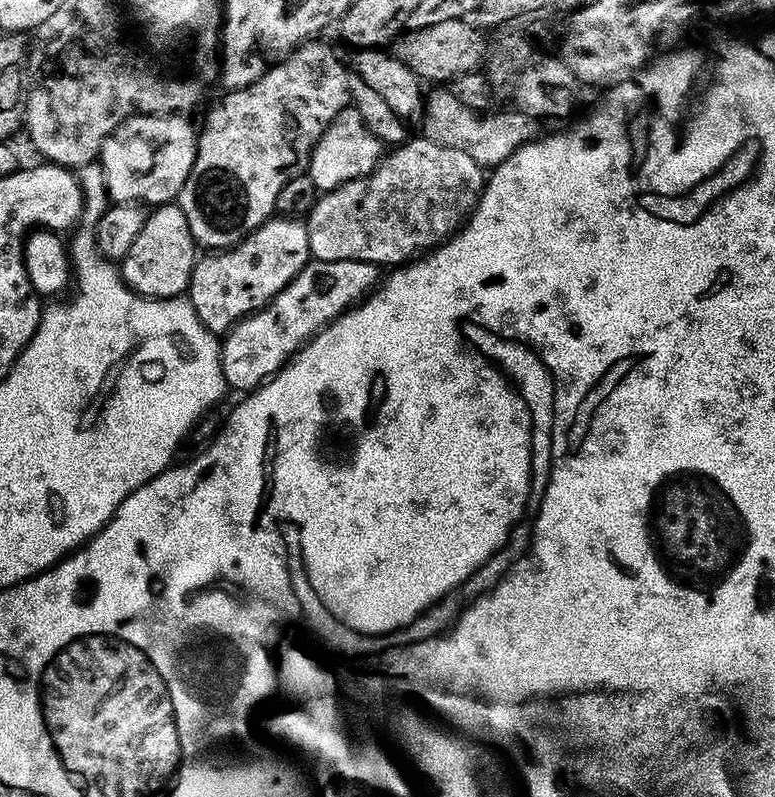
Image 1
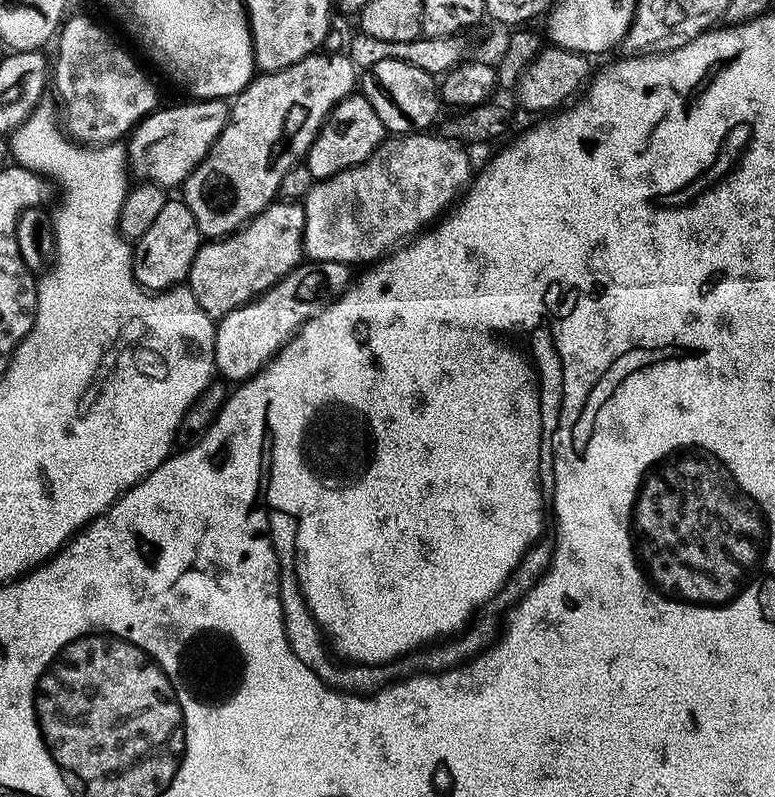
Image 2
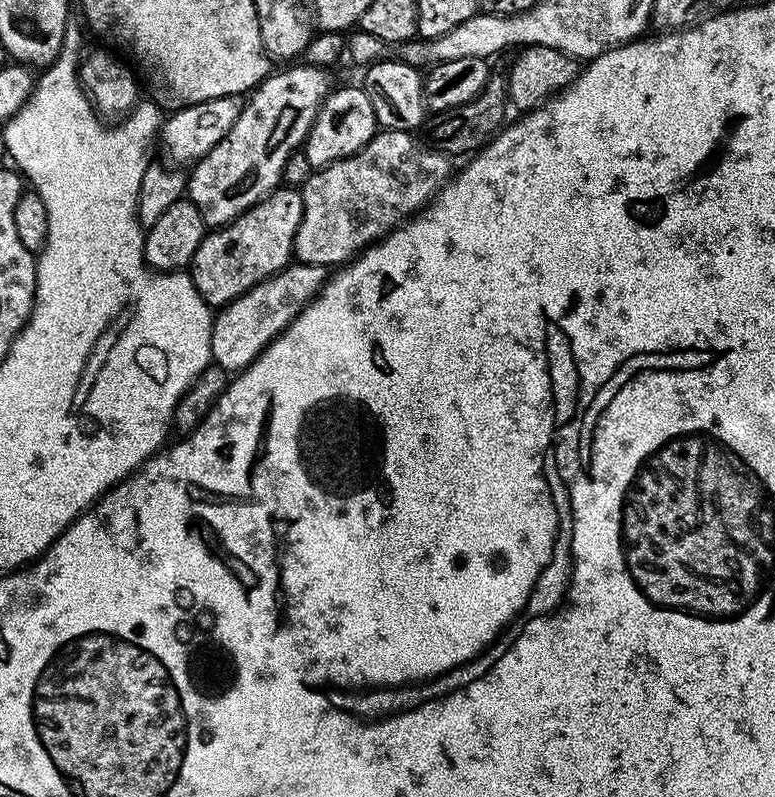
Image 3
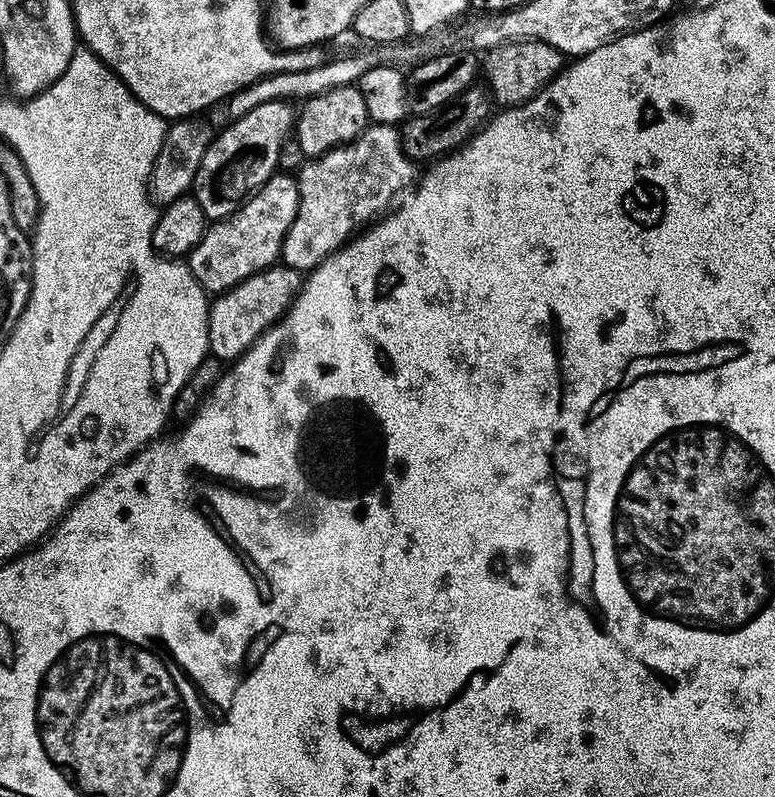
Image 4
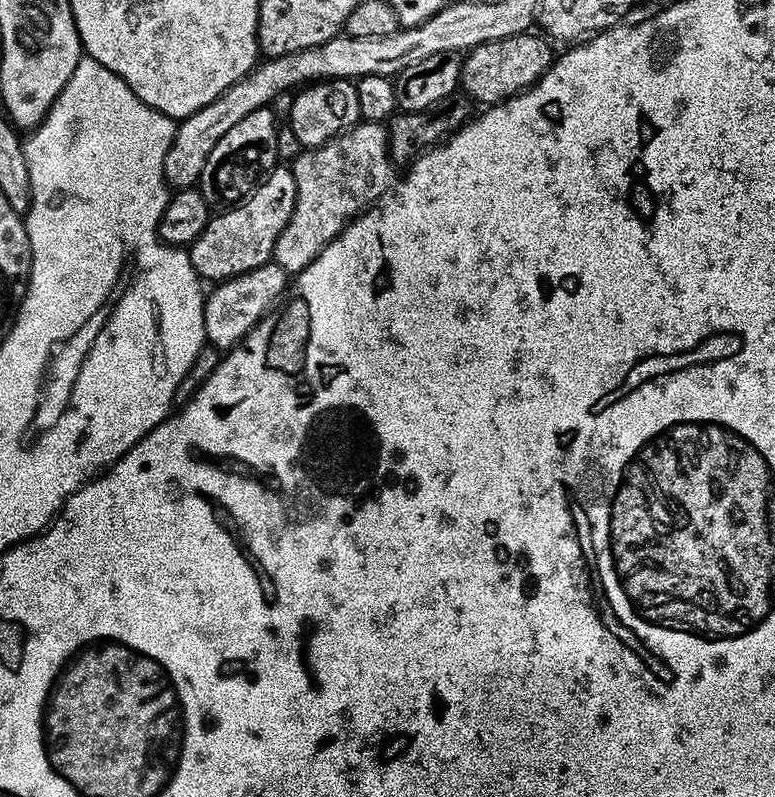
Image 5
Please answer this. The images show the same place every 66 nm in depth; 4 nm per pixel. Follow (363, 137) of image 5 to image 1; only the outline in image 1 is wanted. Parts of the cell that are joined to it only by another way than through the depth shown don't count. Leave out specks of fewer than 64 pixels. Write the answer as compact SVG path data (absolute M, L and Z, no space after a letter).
M423 134L417 135L417 140L406 141L405 144L398 145L393 152L392 149L385 151L384 155L380 157L378 166L374 170L370 170L370 174L366 174L362 178L354 178L350 182L342 182L342 186L317 195L312 208L306 213L310 253L318 260L362 260L366 264L377 266L383 266L383 264L403 266L413 258L431 252L433 248L444 243L445 240L464 227L468 217L472 215L472 211L476 208L480 195L484 192L485 183L485 169L477 164L476 160L465 149L456 148L453 144L440 144L438 141L428 140Z

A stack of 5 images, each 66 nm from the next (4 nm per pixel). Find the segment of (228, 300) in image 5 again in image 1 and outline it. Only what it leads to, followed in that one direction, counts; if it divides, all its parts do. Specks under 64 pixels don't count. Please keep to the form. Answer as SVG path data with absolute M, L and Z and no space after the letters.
M309 259L308 265L302 269L302 271L300 271L300 273L298 273L298 275L296 275L295 278L293 278L292 281L290 281L289 284L287 284L286 287L282 289L282 291L280 291L280 293L278 293L278 295L275 296L265 308L260 308L256 312L251 312L249 316L244 316L235 326L229 328L227 332L223 333L222 343L220 345L220 361L222 362L222 374L224 375L225 385L227 385L231 391L233 388L234 391L240 392L239 394L247 394L256 391L256 389L259 388L264 381L271 380L272 377L275 376L276 373L279 372L289 360L291 360L292 356L296 352L299 352L300 349L303 348L304 345L307 344L308 341L311 340L321 328L324 328L327 324L332 323L332 321L340 317L343 312L347 312L349 308L359 304L369 292L373 291L373 289L377 287L378 276L376 280L376 272L378 272L377 265L366 264L362 260Z

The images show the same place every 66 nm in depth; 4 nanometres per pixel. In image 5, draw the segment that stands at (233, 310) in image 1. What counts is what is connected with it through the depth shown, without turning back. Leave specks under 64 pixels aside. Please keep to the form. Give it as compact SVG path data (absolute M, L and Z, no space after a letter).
M277 166L265 175L239 204L233 204L231 208L217 211L209 219L206 230L202 230L202 234L198 234L198 238L187 249L190 262L201 281L229 280L238 274L246 274L246 270L254 270L258 266L269 263L274 254L274 242L278 242L278 234L286 230L286 222L290 222L290 214L294 214L295 201L296 187L291 167Z

